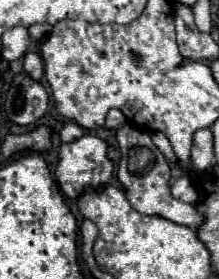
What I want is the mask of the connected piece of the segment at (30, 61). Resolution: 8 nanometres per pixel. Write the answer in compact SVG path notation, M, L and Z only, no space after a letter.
M28 51L24 55L24 71L30 75L30 77L36 77L36 81L42 79L44 75L44 63L42 63L42 57L34 51Z

